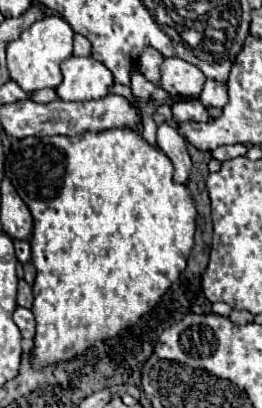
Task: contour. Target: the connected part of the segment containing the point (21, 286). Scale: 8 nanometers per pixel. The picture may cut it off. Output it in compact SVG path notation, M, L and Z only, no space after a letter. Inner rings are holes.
M22 279L22 281L18 283L18 305L30 309L30 307L32 307L32 301L34 301L34 297L32 297L32 289L30 289L28 283Z

